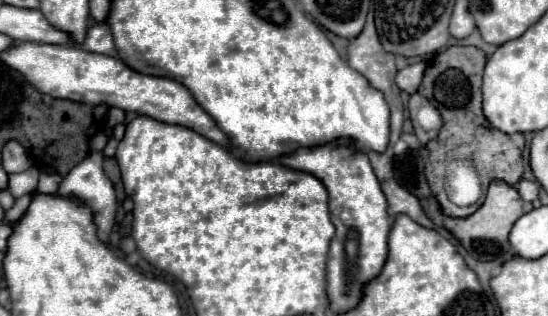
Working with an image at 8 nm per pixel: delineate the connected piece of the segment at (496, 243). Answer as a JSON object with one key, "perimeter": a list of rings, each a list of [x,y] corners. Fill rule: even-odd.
{"perimeter":[[[492,181],[488,187],[488,195],[484,205],[474,213],[474,227],[450,227],[450,233],[462,243],[462,247],[478,261],[494,261],[496,257],[508,253],[508,233],[514,227],[514,223],[532,209],[532,203],[522,201],[518,191],[510,187],[504,181]],[[476,239],[488,239],[488,241],[476,241]]]}

